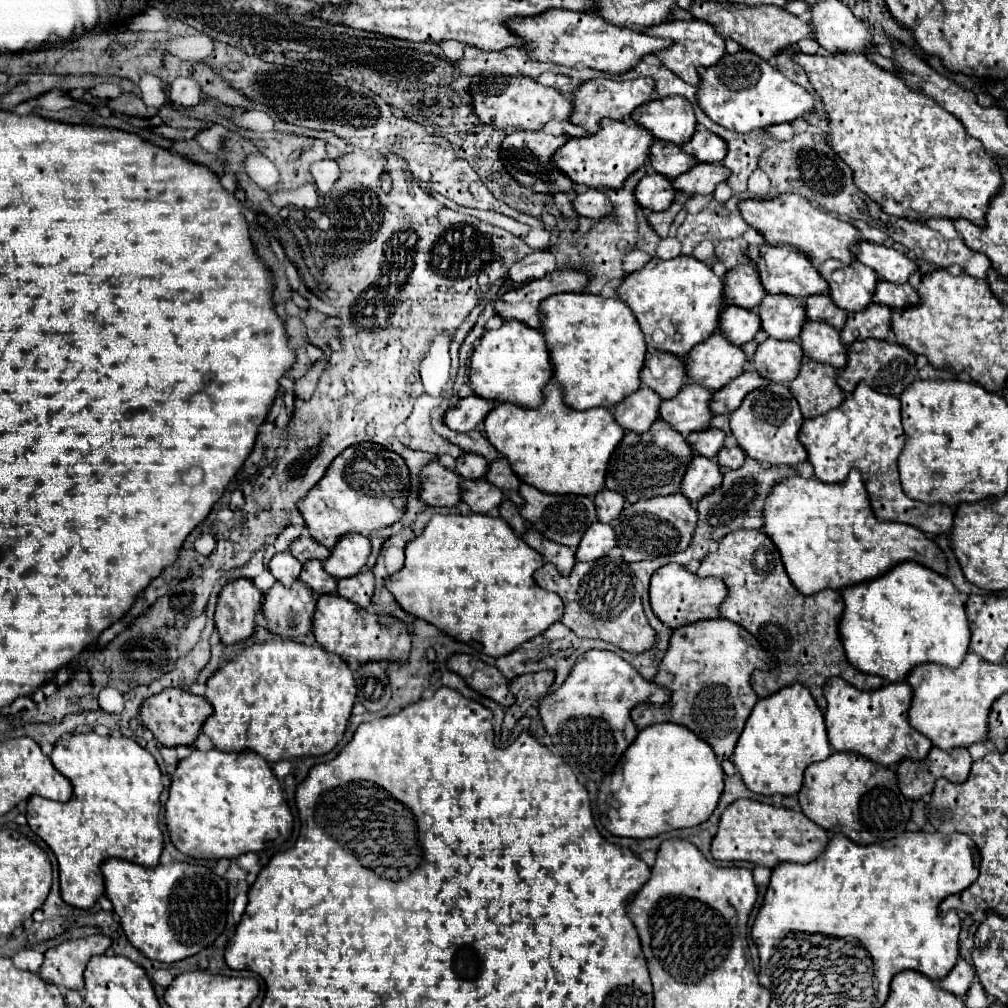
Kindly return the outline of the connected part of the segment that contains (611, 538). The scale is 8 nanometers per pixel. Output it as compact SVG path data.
M594 522L582 536L576 548L576 560L592 562L606 556L616 546L616 534L610 524Z

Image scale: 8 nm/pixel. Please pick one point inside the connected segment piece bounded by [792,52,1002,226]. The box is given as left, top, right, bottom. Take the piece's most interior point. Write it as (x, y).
(915, 160)

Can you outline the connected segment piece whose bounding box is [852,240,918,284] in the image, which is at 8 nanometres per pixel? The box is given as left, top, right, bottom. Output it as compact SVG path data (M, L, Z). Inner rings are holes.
M866 240L856 242L852 252L854 252L856 260L870 266L878 274L880 280L888 280L894 284L908 282L908 276L918 270L916 264L910 258L906 258L906 254L902 254L894 248L866 242Z

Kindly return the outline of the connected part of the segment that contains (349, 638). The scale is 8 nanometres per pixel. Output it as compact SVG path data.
M336 594L318 598L316 612L312 618L312 634L324 650L338 654L342 658L348 658L348 656L356 658L360 664L372 662L372 660L406 662L410 654L410 634L404 622L400 622L394 616L372 614L360 608L358 604L352 604Z

